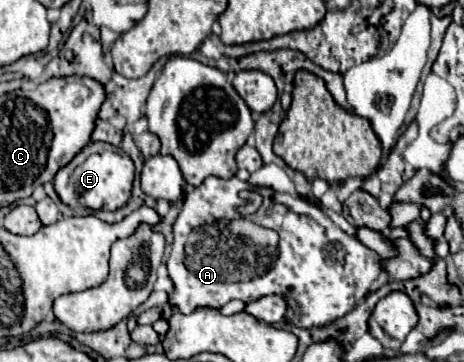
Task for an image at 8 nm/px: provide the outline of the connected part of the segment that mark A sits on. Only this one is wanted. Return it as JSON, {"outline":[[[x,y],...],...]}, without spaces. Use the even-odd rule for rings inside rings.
{"outline":[[[236,175],[230,179],[220,179],[220,177],[208,177],[202,185],[192,187],[186,197],[184,197],[184,207],[180,211],[180,215],[174,221],[174,239],[172,239],[172,253],[166,261],[170,279],[174,283],[174,291],[170,295],[170,305],[188,315],[194,313],[200,307],[210,307],[210,309],[220,309],[222,305],[226,305],[232,299],[240,299],[244,303],[252,303],[264,295],[280,295],[286,301],[286,319],[300,327],[298,315],[316,315],[322,325],[336,321],[340,317],[344,317],[348,311],[352,311],[358,301],[362,301],[368,295],[368,289],[372,285],[372,281],[380,275],[380,257],[368,249],[362,247],[362,243],[344,233],[340,227],[332,225],[326,227],[318,221],[314,221],[308,215],[300,215],[294,213],[288,205],[280,203],[274,199],[276,193],[272,189],[258,189],[254,185],[250,185],[248,181],[240,181]],[[244,189],[256,189],[260,193],[268,193],[270,195],[270,205],[262,205],[256,213],[250,215],[250,219],[262,227],[268,227],[272,231],[278,231],[278,259],[266,267],[266,269],[258,269],[256,271],[240,271],[240,267],[228,267],[228,249],[220,249],[220,245],[224,245],[224,237],[220,235],[220,219],[240,219],[242,215],[236,211],[236,205],[248,205],[250,201],[240,197],[240,191]]]}

